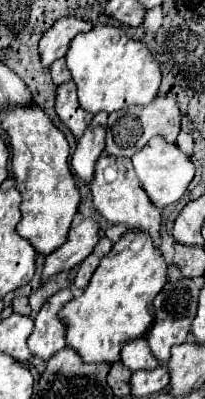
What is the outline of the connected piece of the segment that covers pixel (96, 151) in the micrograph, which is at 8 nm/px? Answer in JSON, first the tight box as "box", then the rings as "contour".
{"box":[71,111,107,183],"contour":[[[101,111],[99,115],[93,117],[87,131],[77,139],[77,149],[71,157],[71,167],[73,173],[85,183],[91,183],[95,163],[105,149],[105,129],[107,129],[107,113]]]}

